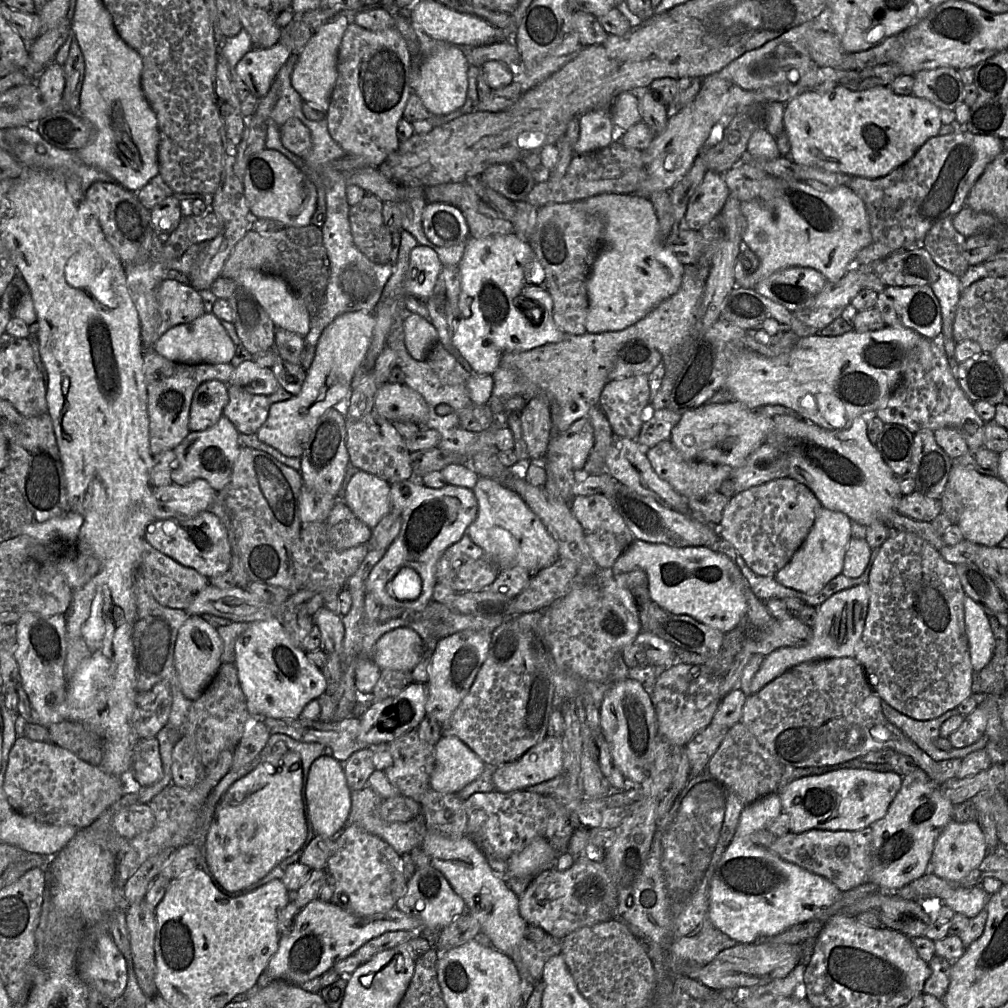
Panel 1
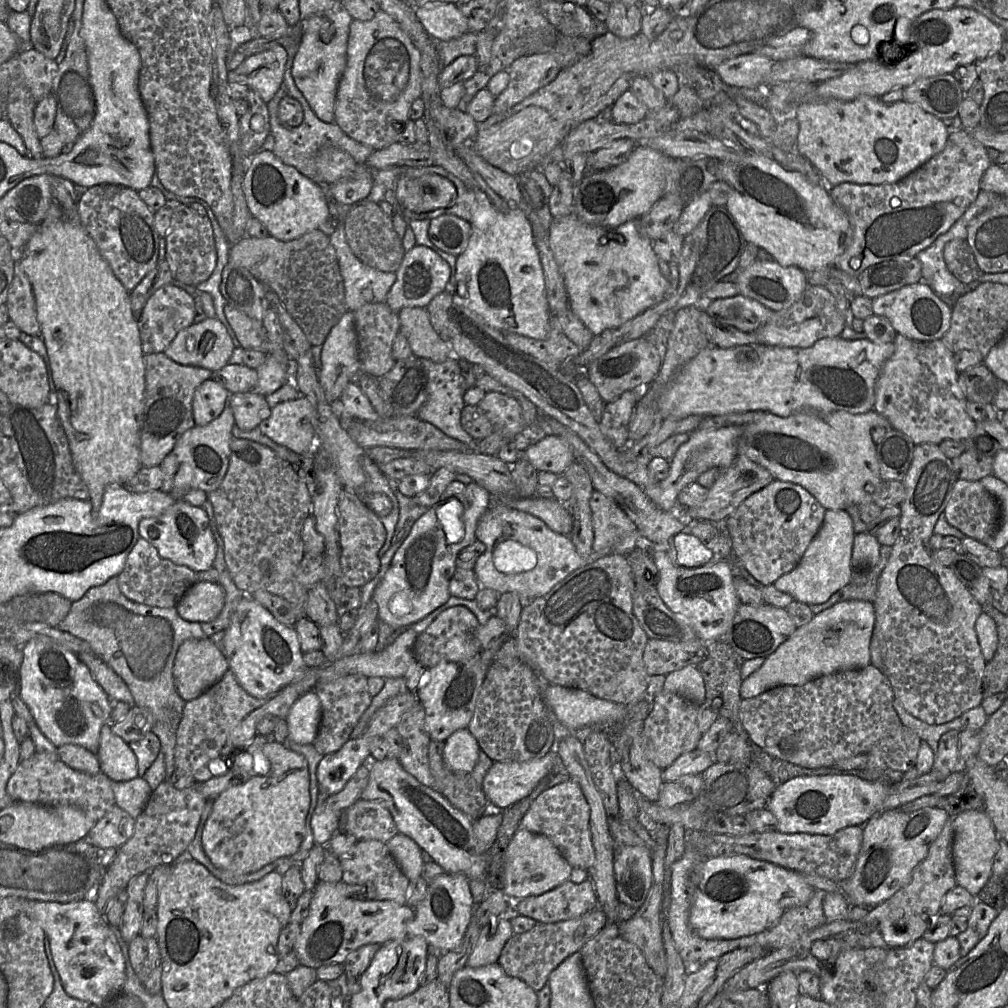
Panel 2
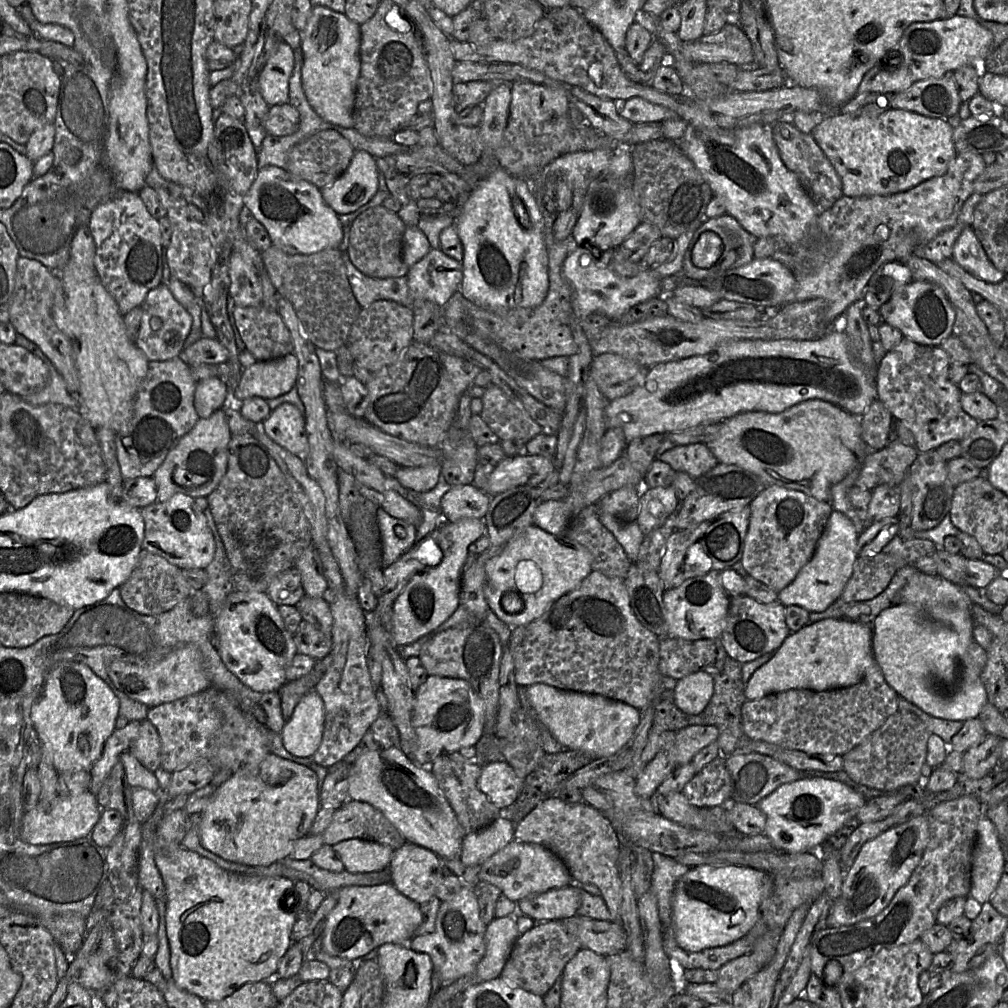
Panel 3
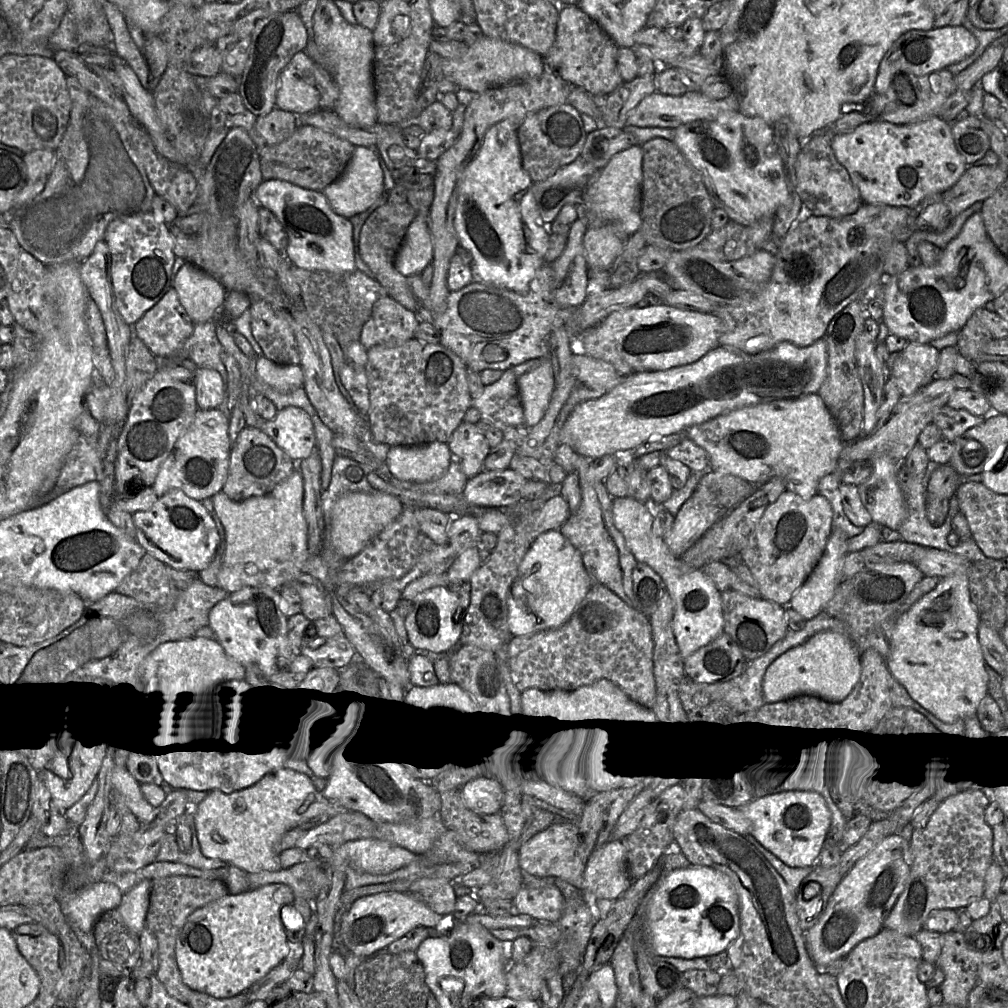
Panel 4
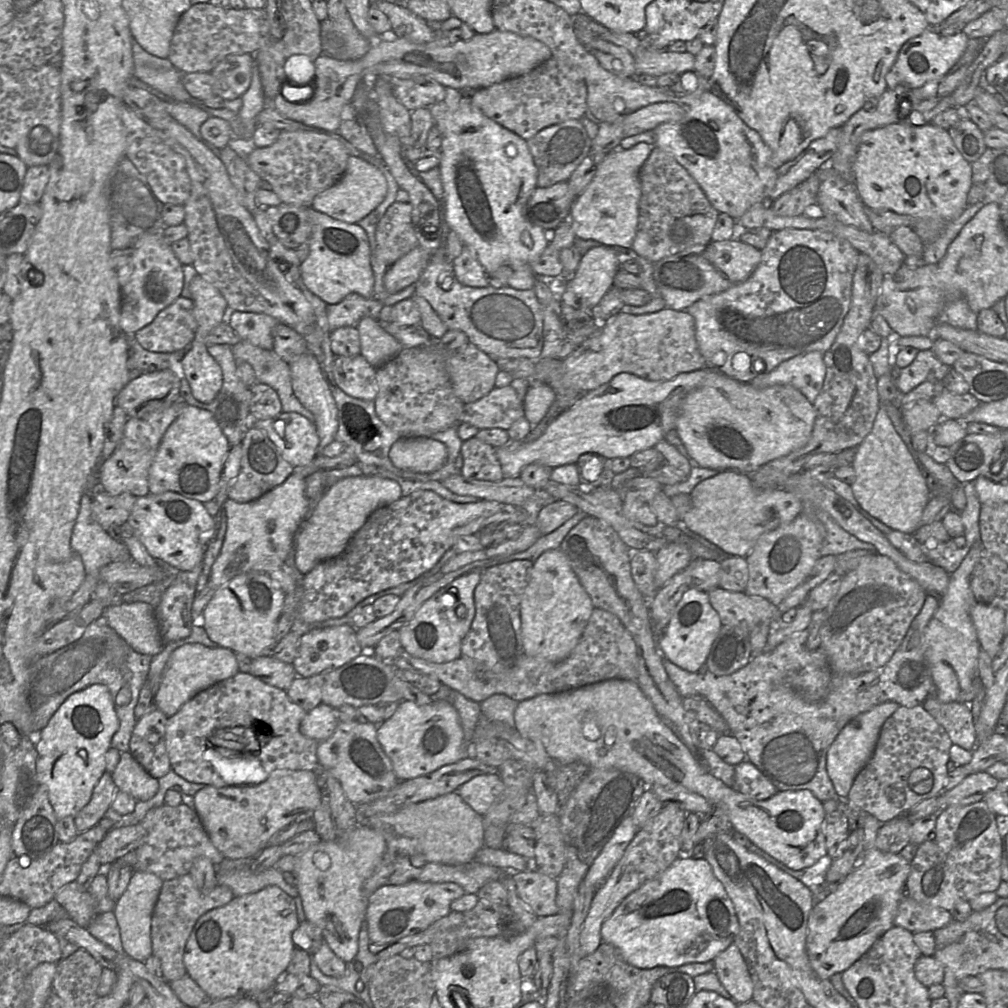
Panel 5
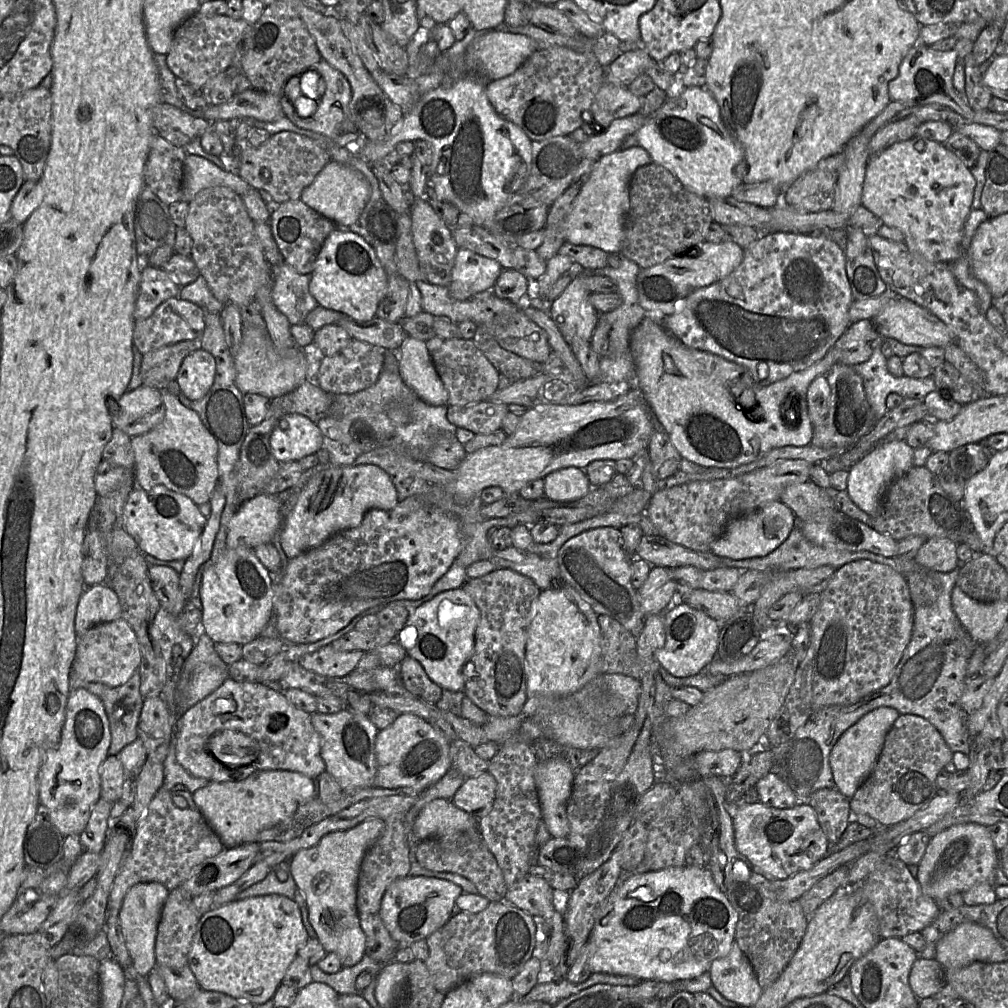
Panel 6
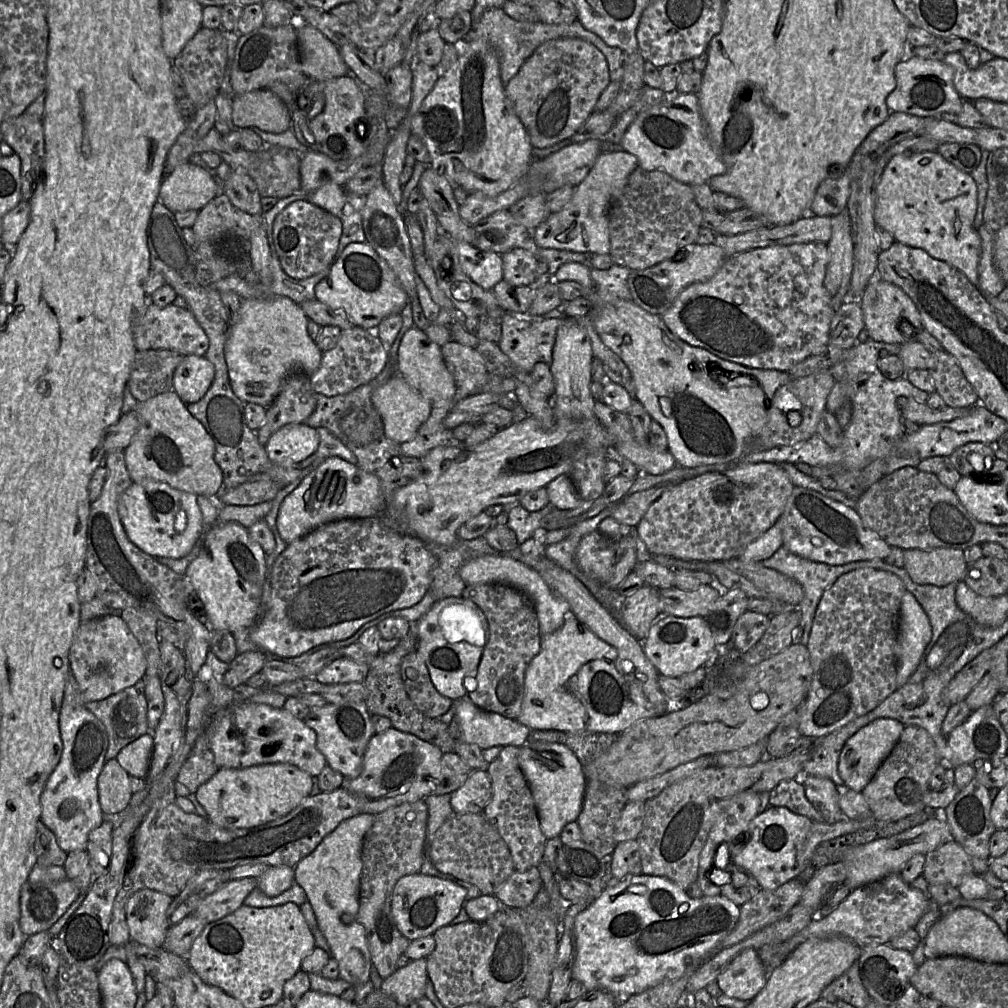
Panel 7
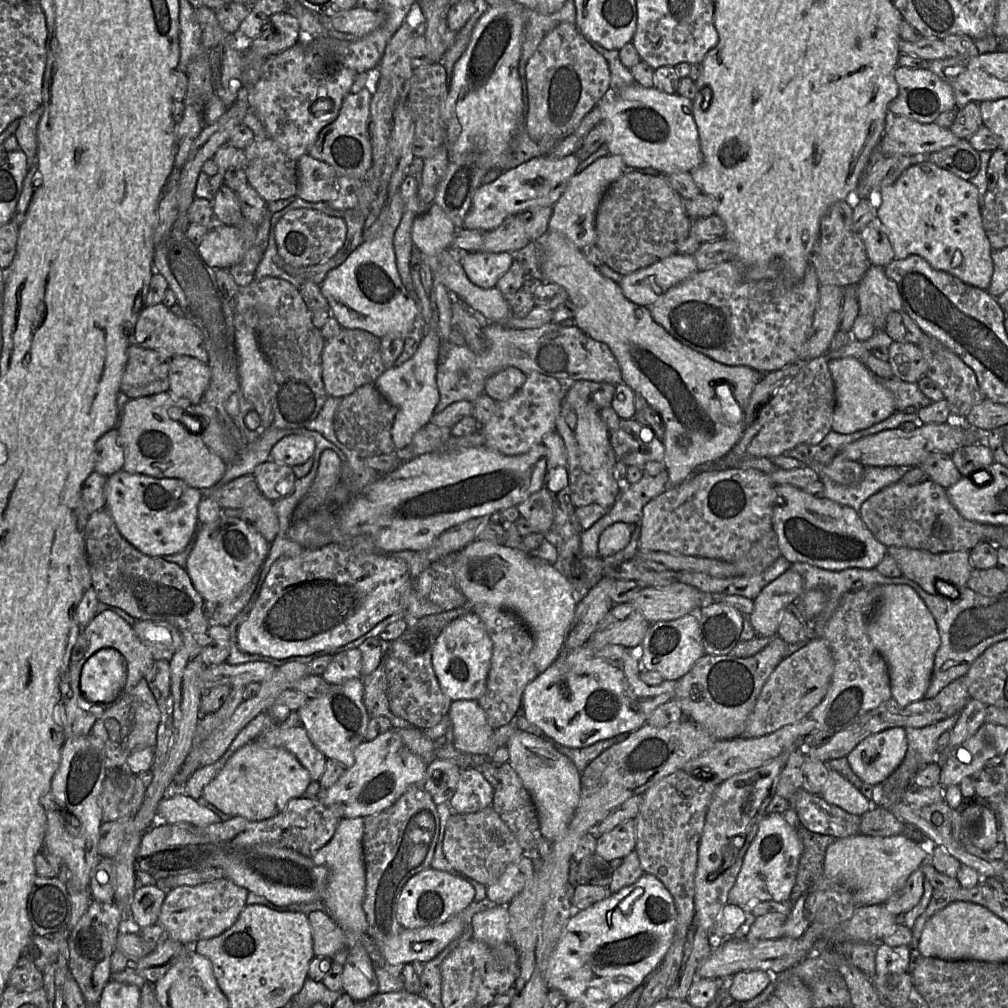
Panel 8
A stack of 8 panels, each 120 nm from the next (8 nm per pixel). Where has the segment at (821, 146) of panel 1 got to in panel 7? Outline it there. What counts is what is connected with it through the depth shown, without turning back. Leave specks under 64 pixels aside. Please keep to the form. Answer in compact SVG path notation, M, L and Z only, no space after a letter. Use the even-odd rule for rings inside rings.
M937 151L901 153L885 166L875 188L874 220L892 234L895 241L921 248L931 257L944 261L966 275L978 287L978 265L981 257L981 238L974 227L977 211L977 185L965 173L943 158Z

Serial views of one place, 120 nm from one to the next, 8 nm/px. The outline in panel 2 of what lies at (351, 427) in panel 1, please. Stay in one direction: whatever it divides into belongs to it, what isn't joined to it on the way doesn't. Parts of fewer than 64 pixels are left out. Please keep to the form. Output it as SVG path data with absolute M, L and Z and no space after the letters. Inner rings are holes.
M356 380L348 383L342 392L340 416L361 421L377 421L381 418Z

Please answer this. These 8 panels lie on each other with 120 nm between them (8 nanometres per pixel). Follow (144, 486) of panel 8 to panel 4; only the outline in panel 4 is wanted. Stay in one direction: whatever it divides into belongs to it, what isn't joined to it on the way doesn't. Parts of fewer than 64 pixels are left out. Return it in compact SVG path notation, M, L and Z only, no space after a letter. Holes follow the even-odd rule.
M172 489L153 506L132 514L136 527L136 542L161 563L179 571L199 572L214 557L219 541L218 529L200 502Z

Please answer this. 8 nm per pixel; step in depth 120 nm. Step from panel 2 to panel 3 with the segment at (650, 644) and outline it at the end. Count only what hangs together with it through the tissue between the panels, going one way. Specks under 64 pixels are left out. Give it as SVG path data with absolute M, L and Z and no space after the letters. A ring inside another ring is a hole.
M663 638L659 644L658 669L664 677L676 680L698 671L707 672L713 677L722 670L727 657L721 638Z

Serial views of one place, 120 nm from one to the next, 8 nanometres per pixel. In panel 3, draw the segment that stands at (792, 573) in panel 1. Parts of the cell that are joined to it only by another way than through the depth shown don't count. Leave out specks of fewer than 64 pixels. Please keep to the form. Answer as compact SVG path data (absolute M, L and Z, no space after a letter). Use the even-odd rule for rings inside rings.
M833 509L812 558L801 568L795 579L778 593L778 601L784 607L800 606L809 613L825 611L840 598L852 575L858 559L857 543L858 533L851 520Z

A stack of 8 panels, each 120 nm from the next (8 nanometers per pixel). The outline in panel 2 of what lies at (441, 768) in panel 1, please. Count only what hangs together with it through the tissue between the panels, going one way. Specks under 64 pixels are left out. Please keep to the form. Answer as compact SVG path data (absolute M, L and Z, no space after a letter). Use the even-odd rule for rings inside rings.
M459 729L445 741L443 758L450 770L471 773L478 762L480 751L475 737L467 729Z

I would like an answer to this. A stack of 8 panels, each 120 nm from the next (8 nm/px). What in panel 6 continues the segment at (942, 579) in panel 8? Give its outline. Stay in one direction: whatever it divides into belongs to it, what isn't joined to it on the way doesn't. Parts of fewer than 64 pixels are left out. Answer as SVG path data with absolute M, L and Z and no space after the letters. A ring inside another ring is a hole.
M928 538L919 548L915 561L929 571L950 572L959 565L957 544L948 538Z

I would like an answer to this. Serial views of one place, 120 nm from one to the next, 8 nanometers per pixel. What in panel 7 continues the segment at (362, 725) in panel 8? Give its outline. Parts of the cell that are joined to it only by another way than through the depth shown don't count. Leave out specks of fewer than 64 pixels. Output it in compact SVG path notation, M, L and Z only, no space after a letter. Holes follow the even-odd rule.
M366 701L326 703L310 708L304 719L317 734L317 748L325 756L327 764L340 772L346 780L358 777L363 769L363 758L371 737L375 734L371 714Z

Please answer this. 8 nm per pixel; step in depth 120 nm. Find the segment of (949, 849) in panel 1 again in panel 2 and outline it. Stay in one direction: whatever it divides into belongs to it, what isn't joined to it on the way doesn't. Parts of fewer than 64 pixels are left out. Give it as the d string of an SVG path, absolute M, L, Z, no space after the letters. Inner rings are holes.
M967 810L952 818L952 857L957 885L977 896L992 874L994 856L999 847L999 835L984 810Z

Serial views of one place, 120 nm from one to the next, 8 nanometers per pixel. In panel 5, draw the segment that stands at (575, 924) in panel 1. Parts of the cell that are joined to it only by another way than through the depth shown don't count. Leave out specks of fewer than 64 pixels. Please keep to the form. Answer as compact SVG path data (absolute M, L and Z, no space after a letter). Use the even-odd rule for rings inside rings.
M539 870L520 872L513 875L516 890L521 900L538 917L552 916L559 913L556 904L557 879Z

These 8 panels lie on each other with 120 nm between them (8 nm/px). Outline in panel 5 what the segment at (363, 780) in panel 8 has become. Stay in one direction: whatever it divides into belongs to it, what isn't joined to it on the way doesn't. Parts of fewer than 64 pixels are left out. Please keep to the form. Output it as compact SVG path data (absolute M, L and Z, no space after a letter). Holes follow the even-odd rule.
M432 698L426 705L402 700L393 716L378 725L377 738L399 781L430 774L466 757L466 741L459 714L444 699Z

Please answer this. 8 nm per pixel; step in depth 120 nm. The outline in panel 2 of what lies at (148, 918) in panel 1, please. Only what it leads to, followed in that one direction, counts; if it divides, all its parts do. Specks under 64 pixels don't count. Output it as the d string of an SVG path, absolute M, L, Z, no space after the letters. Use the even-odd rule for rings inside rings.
M141 934L128 945L129 955L133 969L145 989L151 994L162 994L162 956L157 938L146 938Z

